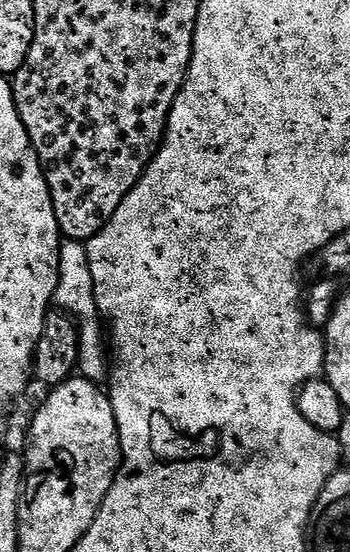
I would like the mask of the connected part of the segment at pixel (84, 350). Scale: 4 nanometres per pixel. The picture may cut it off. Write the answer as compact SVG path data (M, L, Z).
M65 239L61 242L59 279L53 300L56 308L65 316L73 318L77 324L79 347L77 348L76 372L80 376L86 377L88 381L104 382L108 378L111 368L111 357L107 352L106 334L97 326L99 314L95 303L95 283L91 279L91 263L87 263L87 251L80 241Z

